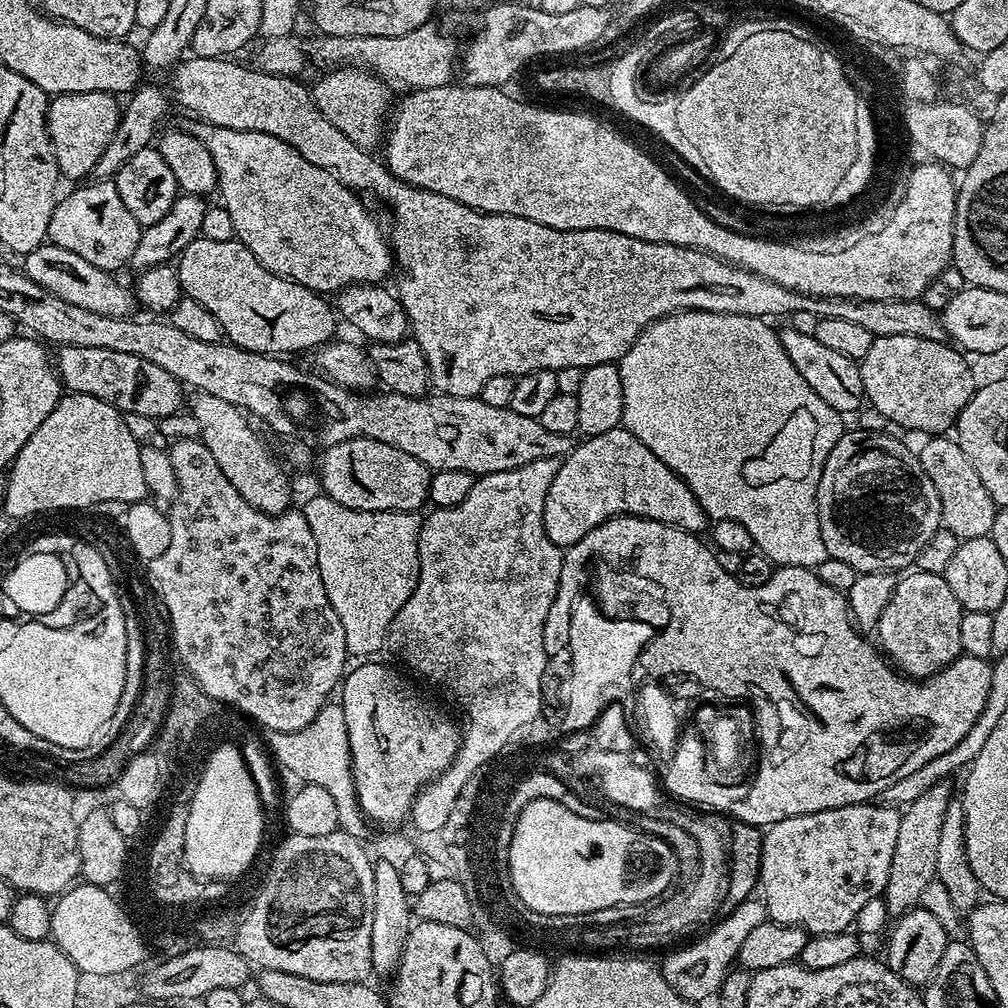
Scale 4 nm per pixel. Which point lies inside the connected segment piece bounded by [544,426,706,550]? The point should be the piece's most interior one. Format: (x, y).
(612, 474)

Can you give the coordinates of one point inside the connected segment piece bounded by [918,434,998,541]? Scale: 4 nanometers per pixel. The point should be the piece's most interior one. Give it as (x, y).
(966, 509)

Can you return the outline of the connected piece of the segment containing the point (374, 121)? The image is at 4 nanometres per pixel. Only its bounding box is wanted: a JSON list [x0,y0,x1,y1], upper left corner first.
[310,66,390,150]

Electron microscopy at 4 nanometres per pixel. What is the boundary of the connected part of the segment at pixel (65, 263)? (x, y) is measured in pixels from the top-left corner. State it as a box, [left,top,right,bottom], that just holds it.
[22,242,137,318]

